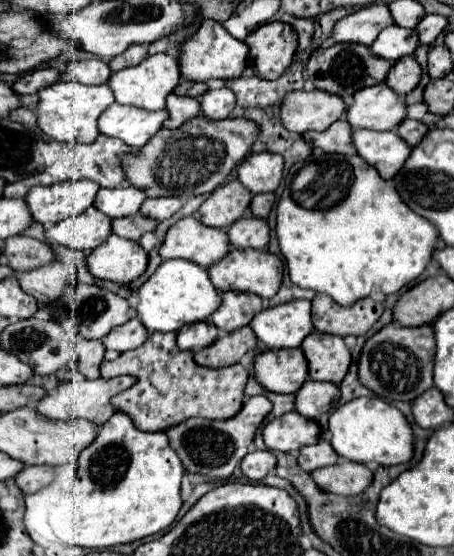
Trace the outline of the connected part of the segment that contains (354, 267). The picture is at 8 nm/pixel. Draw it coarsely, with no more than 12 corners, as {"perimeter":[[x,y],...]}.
{"perimeter":[[361,156],[289,170],[291,282],[341,306],[425,270],[435,226]]}

